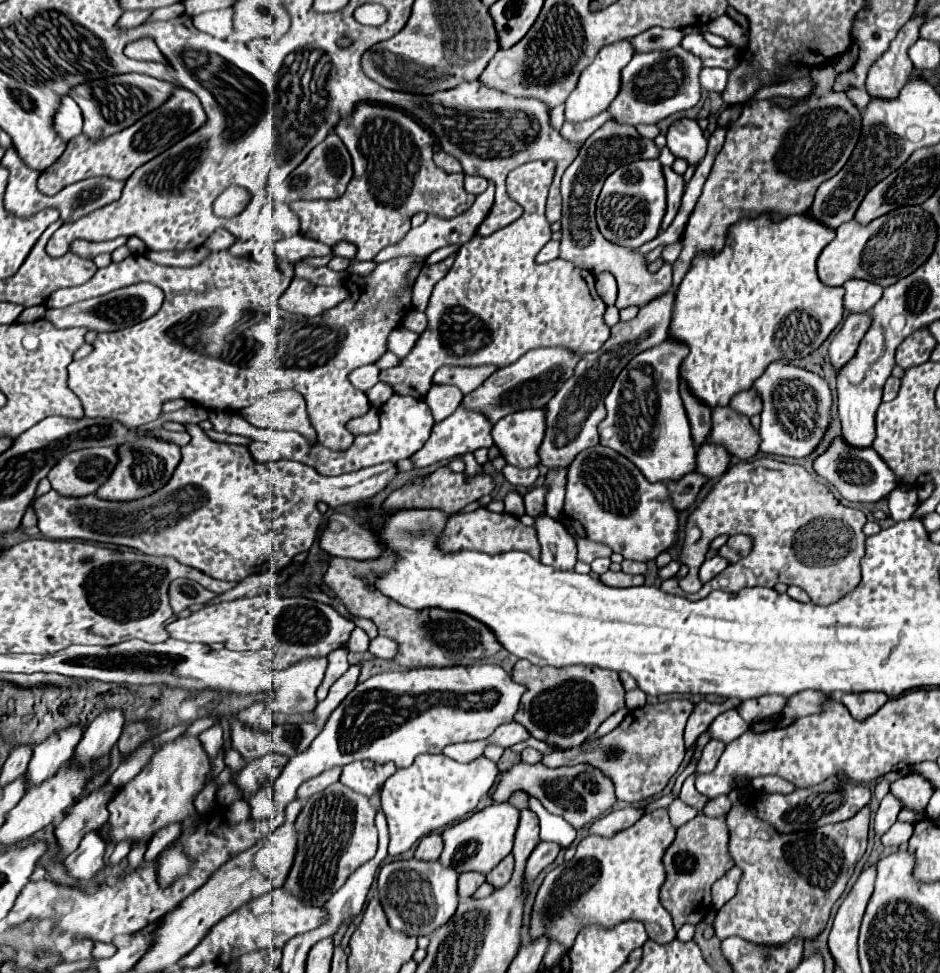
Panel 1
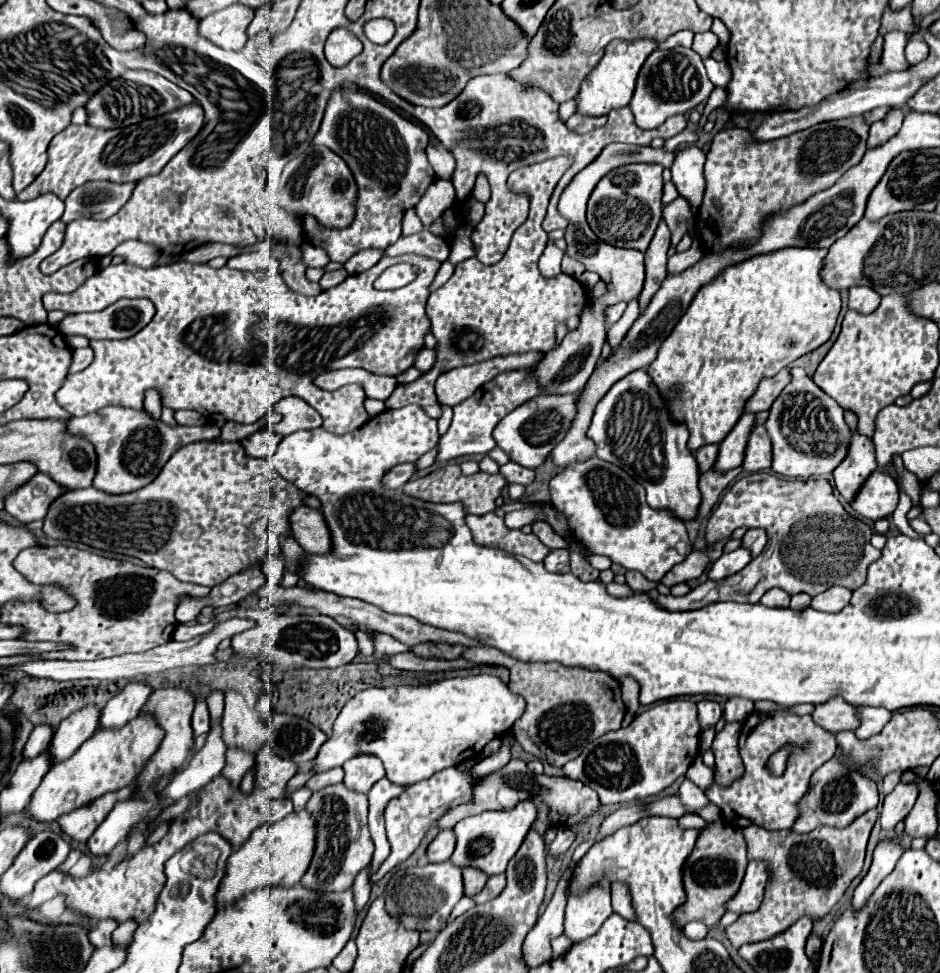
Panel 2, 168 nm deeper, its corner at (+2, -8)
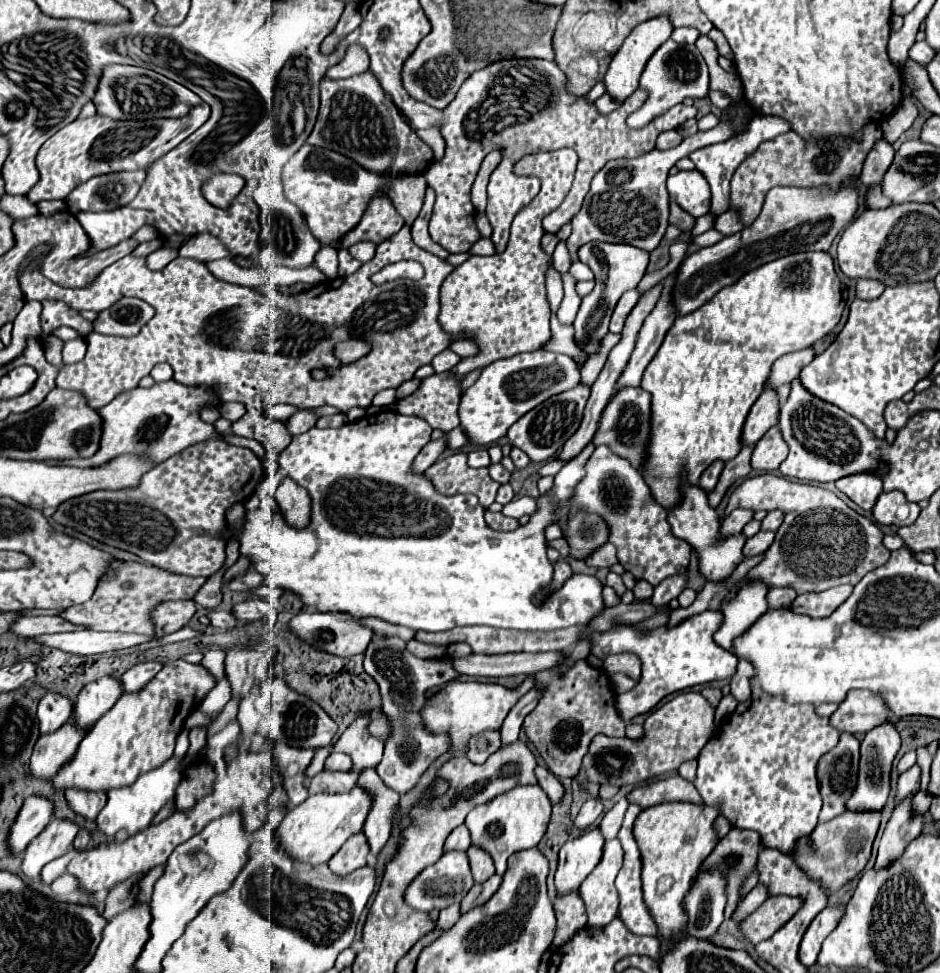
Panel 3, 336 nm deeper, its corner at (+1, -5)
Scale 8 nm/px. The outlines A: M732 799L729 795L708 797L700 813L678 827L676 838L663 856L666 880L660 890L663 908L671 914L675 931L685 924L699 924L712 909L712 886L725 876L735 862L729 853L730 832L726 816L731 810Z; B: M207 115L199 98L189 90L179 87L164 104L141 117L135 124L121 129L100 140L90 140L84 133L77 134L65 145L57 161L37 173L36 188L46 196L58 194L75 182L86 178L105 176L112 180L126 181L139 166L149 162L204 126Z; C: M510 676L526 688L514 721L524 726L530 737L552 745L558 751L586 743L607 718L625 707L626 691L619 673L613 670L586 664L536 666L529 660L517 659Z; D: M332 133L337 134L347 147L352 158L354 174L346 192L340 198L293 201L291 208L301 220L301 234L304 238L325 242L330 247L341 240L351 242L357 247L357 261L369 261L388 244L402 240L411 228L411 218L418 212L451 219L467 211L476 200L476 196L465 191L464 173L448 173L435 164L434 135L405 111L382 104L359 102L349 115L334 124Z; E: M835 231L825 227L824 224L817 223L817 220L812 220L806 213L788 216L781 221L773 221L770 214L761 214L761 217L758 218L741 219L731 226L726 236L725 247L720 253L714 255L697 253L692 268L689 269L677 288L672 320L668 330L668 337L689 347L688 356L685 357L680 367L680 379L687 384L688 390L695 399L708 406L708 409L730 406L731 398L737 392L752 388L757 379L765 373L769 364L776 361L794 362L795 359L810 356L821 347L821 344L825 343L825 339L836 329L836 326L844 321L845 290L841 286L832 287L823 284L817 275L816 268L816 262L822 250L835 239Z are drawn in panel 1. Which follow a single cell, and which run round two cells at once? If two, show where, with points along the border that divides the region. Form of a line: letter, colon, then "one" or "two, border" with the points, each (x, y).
A: two, border (700, 810), (709, 816), (725, 816)
B: one
C: one
D: one
E: one

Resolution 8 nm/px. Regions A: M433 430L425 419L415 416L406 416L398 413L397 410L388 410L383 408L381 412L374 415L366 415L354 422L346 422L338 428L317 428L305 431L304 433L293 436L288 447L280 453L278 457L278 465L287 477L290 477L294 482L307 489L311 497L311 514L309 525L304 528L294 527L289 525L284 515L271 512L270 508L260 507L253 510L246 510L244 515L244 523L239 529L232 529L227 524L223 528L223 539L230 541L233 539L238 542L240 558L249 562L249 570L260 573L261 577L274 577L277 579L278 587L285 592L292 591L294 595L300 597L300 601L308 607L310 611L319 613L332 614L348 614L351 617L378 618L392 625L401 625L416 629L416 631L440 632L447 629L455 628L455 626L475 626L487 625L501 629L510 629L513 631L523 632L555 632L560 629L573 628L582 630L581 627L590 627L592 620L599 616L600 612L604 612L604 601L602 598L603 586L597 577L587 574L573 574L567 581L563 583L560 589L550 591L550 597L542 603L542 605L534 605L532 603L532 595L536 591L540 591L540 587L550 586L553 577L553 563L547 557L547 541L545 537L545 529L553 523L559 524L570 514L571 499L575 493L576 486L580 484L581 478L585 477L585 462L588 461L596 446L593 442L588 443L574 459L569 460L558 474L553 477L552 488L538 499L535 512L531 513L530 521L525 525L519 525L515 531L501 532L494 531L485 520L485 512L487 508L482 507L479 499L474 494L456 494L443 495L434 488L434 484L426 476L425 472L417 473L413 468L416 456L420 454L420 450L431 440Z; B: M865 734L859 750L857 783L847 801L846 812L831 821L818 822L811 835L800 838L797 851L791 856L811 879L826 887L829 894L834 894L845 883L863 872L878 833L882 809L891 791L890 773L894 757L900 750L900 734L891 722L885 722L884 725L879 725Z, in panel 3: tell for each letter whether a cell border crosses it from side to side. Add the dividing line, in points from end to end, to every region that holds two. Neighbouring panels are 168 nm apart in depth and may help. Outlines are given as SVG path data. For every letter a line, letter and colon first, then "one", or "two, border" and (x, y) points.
A: one
B: two, border (846, 811), (877, 811), (880, 813)

